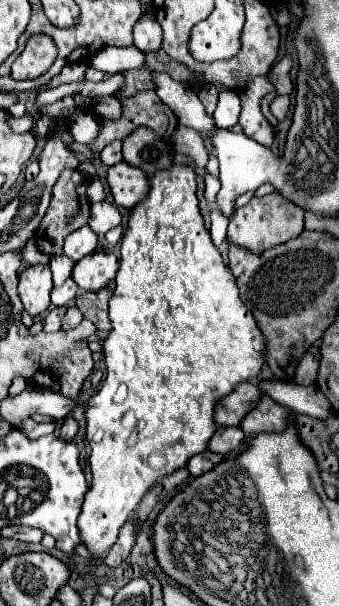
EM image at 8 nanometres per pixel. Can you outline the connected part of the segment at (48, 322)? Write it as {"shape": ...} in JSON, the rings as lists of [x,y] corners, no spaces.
{"shape":[[[55,307],[55,309],[43,319],[43,331],[45,331],[45,333],[59,331],[59,329],[61,329],[61,319],[63,319],[65,311],[67,311],[67,307]]]}

